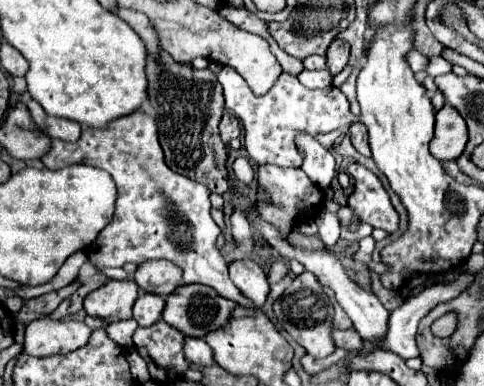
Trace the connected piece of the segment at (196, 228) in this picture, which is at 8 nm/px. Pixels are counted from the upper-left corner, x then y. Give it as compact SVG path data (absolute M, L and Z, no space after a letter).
M143 108L121 116L107 128L87 128L77 142L53 140L49 152L41 158L49 170L81 162L107 170L117 184L115 216L89 246L89 262L97 270L121 268L127 262L143 264L165 258L183 270L183 282L201 282L215 288L221 296L241 306L255 308L231 282L227 262L217 250L221 228L213 222L209 210L209 188L179 172L173 172L163 158L155 118Z

